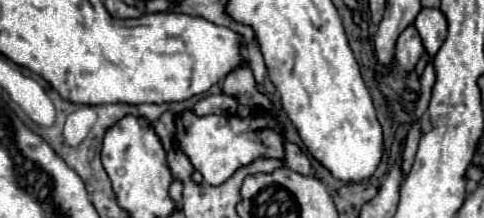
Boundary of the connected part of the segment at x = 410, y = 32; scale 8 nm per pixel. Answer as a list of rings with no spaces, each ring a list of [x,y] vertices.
[[[413,25],[407,27],[397,39],[395,57],[397,57],[399,67],[403,67],[403,71],[413,71],[413,67],[417,65],[417,61],[421,59],[423,53],[425,53],[425,49],[423,49],[417,29]]]

